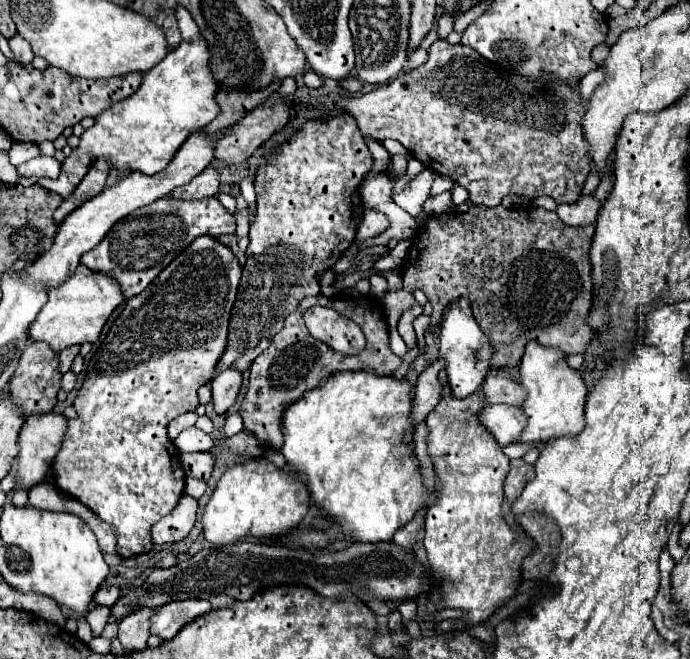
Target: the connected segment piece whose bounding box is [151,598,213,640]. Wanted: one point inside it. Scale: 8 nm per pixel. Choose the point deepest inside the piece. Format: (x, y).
(168, 621)

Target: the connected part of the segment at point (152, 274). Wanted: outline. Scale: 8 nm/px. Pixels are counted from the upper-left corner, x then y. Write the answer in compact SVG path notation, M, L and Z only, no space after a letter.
M167 196L121 218L93 250L83 254L81 262L95 272L111 272L119 280L125 298L133 298L145 290L177 254L203 234L213 238L235 234L235 216L229 214L215 196L203 200L175 200Z

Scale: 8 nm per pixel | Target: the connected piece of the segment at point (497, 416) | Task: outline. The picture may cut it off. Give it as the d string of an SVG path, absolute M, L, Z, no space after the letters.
M485 404L479 420L501 446L515 444L525 428L525 414L521 414L521 408L507 404Z

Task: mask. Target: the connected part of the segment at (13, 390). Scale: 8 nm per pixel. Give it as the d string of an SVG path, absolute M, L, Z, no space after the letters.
M29 342L21 354L19 366L11 376L9 394L19 404L25 414L31 412L51 412L57 404L57 392L61 388L61 372L59 372L59 354L53 352L45 342Z

